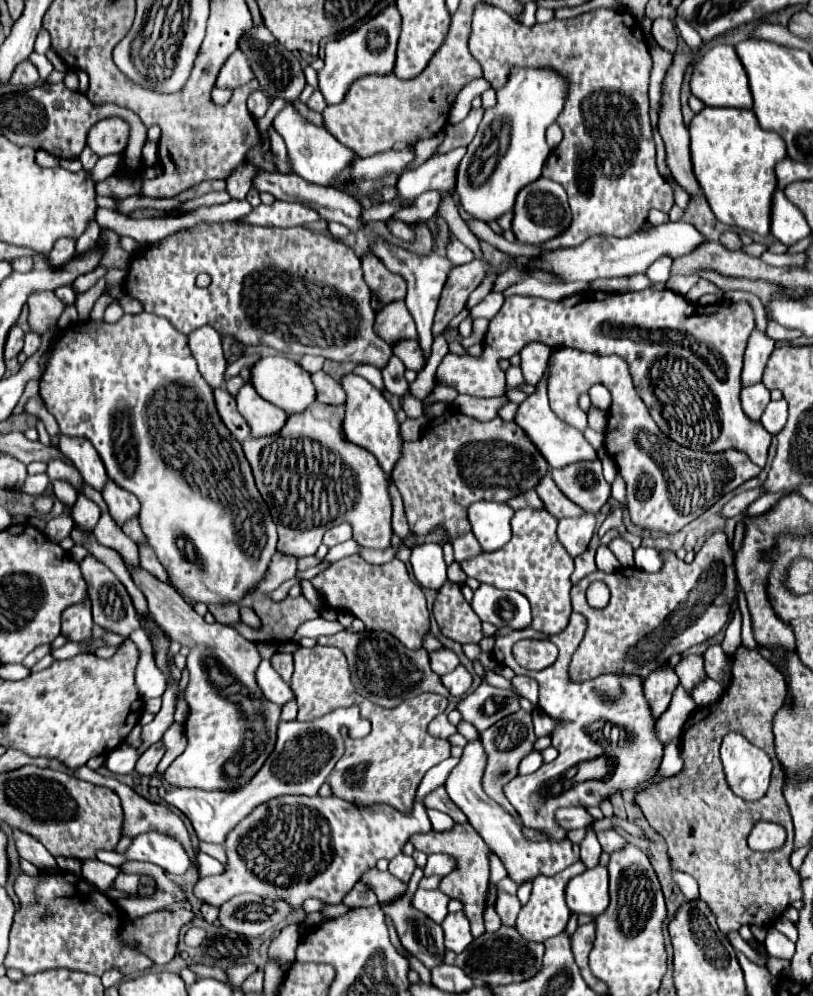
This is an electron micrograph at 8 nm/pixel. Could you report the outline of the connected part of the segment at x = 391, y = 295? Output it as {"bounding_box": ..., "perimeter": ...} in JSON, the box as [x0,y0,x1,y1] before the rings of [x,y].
{"bounding_box":[362,251,406,305],"perimeter":[[[366,251],[362,257],[362,269],[364,269],[364,279],[368,283],[368,287],[372,289],[376,301],[382,301],[384,305],[390,301],[400,301],[406,297],[406,281],[396,275],[390,273],[382,261],[378,261],[378,257],[374,257],[370,251]]]}

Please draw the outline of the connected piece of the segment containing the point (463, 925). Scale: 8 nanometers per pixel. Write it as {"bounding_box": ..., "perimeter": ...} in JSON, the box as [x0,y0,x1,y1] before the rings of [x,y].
{"bounding_box":[442,911,474,953],"perimeter":[[[462,911],[450,913],[442,921],[442,929],[444,929],[446,949],[450,949],[454,953],[462,953],[474,939],[472,933],[470,933],[470,923],[468,923],[468,919],[466,919],[466,915]]]}

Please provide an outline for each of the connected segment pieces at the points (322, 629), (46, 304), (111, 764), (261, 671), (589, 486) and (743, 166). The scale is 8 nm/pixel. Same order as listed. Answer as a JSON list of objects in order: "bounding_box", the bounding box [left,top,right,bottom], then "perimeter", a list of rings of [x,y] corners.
[{"bounding_box":[294,617,344,643],"perimeter":[[[318,617],[318,619],[312,619],[312,621],[306,621],[298,627],[296,635],[294,635],[294,643],[300,641],[300,637],[320,637],[320,635],[332,635],[332,633],[338,633],[342,631],[344,627],[338,623],[338,621],[326,621],[324,617]]]},{"bounding_box":[28,291,62,333],"perimeter":[[[42,291],[42,293],[32,293],[28,297],[28,307],[30,307],[30,327],[34,333],[42,333],[46,325],[52,321],[58,321],[62,313],[62,301],[52,291]]]},{"bounding_box":[106,742,138,775],"perimeter":[[[124,742],[110,752],[110,755],[107,757],[106,767],[114,775],[118,775],[118,773],[132,773],[136,761],[138,761],[136,749]]]},{"bounding_box":[256,659,294,707],"perimeter":[[[262,659],[258,671],[256,671],[256,681],[264,693],[264,697],[280,707],[284,707],[288,701],[294,699],[294,693],[286,681],[272,669],[268,659]]]},{"bounding_box":[552,461,610,513],"perimeter":[[[580,461],[572,463],[562,469],[552,469],[552,479],[556,481],[558,489],[576,505],[586,509],[588,513],[600,513],[602,505],[610,499],[610,483],[602,475],[602,463],[600,461]]]},{"bounding_box":[690,107,788,237],"perimeter":[[[704,107],[690,123],[690,151],[694,175],[718,221],[766,237],[776,191],[774,167],[788,157],[782,137],[764,131],[748,109]]]}]

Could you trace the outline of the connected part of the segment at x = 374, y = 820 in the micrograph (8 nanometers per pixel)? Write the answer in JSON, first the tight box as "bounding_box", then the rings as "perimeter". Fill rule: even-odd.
{"bounding_box":[194,757,458,905],"perimeter":[[[450,757],[424,775],[410,815],[388,805],[356,807],[334,795],[284,795],[258,805],[226,837],[228,865],[224,875],[202,877],[194,887],[194,895],[212,905],[222,905],[230,897],[248,891],[266,899],[282,899],[290,905],[302,905],[310,897],[324,903],[340,903],[360,875],[374,867],[378,859],[400,855],[410,835],[432,829],[424,797],[446,783],[456,763],[458,759]]]}

